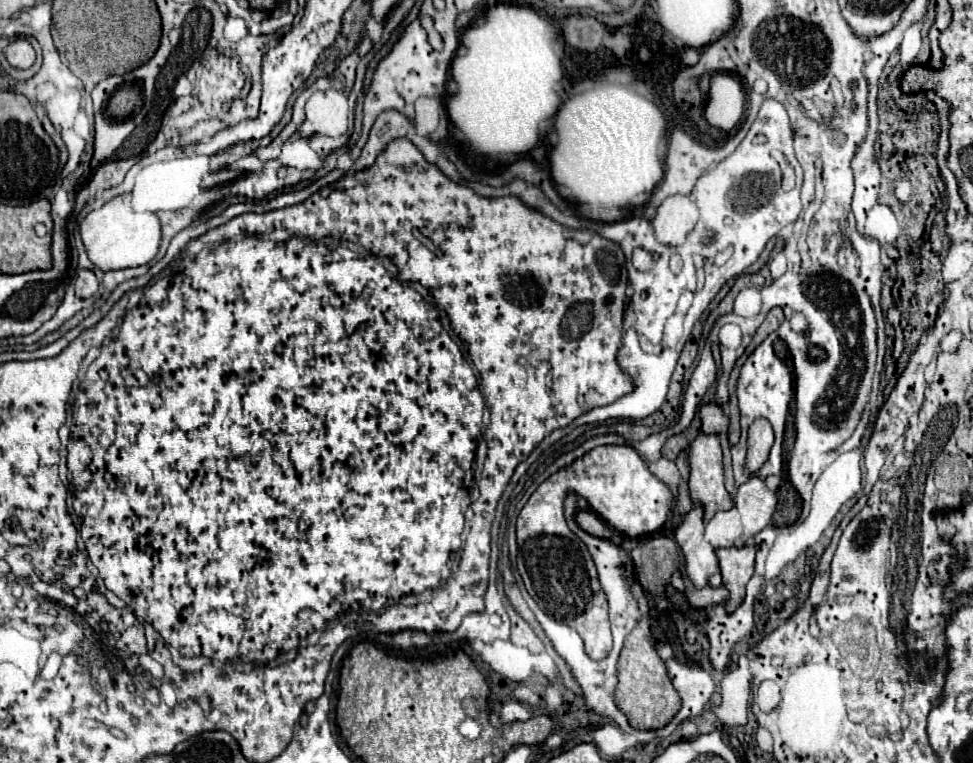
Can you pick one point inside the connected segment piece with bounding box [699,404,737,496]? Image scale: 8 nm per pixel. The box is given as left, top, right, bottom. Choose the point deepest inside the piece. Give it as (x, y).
(714, 420)

